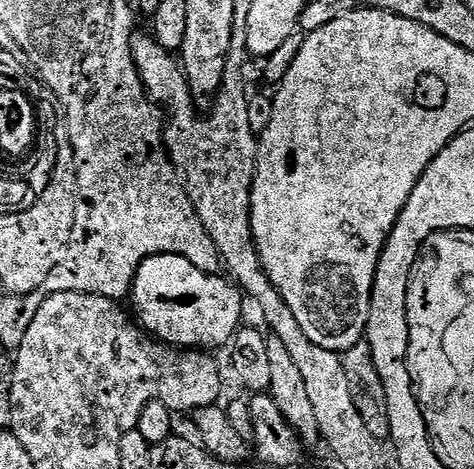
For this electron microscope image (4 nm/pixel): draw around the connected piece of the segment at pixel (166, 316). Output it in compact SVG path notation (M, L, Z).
M162 253L141 263L135 272L129 301L135 304L138 324L154 340L188 351L216 351L222 345L230 346L239 332L245 297L226 276L206 273L193 267L189 259Z

